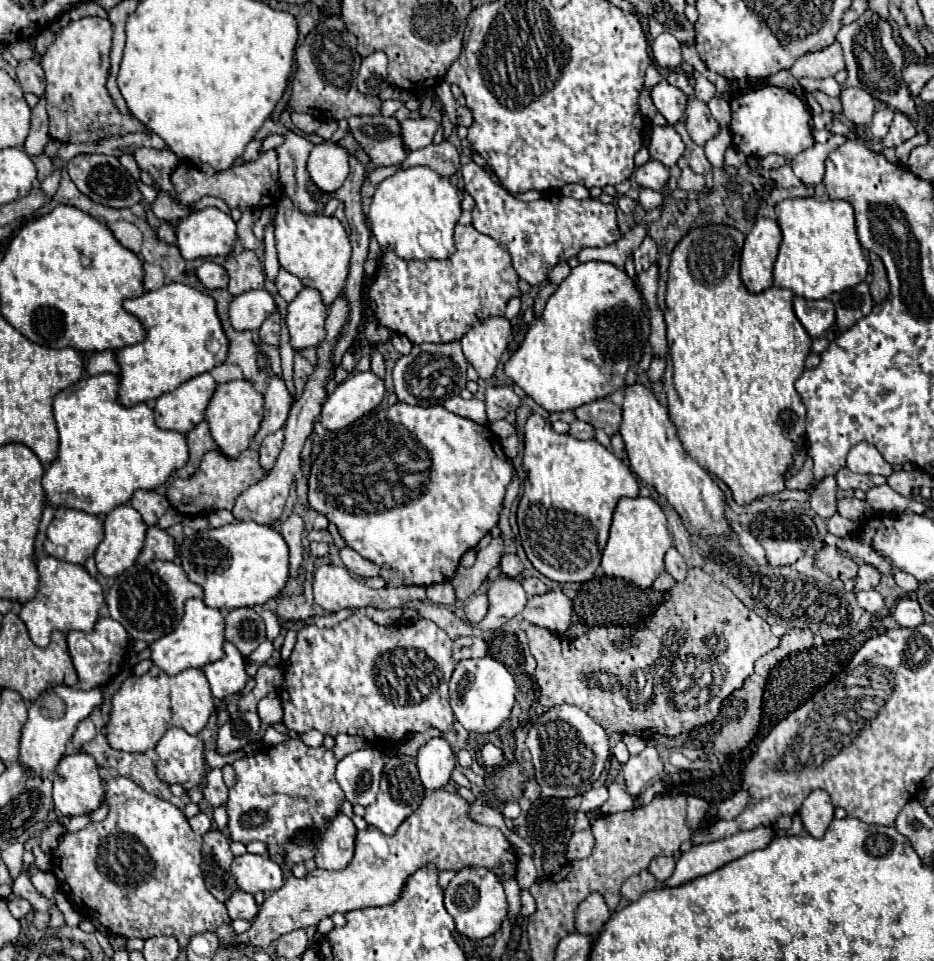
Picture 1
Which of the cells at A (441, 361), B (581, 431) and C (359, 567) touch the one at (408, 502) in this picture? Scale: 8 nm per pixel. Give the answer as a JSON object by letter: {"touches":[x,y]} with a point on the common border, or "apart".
{"A":{"touches":[418,404]},"B":"apart","C":{"touches":[365,558]}}

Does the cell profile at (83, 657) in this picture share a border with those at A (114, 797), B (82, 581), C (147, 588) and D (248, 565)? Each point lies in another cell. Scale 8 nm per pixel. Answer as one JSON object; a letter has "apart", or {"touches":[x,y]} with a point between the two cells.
{"A":"apart","B":{"touches":[83,630]},"C":{"touches":[121,626]},"D":"apart"}

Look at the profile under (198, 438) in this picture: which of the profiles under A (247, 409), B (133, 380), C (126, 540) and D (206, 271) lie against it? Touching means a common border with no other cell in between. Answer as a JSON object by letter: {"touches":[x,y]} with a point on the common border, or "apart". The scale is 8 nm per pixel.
{"A":{"touches":[211,433]},"B":"apart","C":"apart","D":"apart"}

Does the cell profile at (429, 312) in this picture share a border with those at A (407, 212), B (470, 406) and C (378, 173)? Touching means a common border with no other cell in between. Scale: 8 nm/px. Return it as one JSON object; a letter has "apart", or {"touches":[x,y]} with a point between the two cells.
{"A":{"touches":[427,259]},"B":"apart","C":"apart"}

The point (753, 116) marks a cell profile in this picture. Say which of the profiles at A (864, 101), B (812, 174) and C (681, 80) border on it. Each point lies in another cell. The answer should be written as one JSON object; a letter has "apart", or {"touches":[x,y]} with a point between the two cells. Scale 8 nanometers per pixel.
{"A":"apart","B":{"touches":[797,154]},"C":"apart"}

